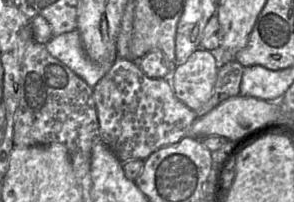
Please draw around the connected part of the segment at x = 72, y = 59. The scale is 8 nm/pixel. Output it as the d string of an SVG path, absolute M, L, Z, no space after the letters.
M77 30L53 36L45 44L47 51L69 67L92 89L109 72L114 62L96 63L86 54Z

